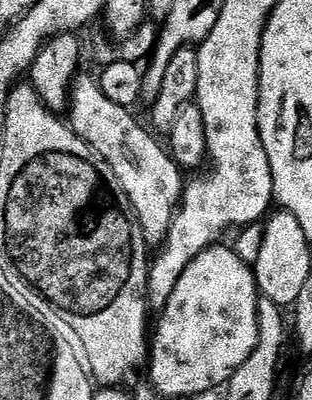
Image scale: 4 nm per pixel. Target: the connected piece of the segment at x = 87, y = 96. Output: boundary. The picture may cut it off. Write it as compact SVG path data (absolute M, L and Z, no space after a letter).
M93 76L73 78L69 113L68 124L74 134L88 143L88 147L92 147L92 151L96 151L96 155L112 167L112 175L120 179L120 187L124 187L124 195L128 195L128 203L134 208L134 218L142 228L147 246L161 246L168 235L174 213L182 202L183 170L178 168L163 142L161 145L158 142L161 140L145 124L142 126L130 109L120 107L120 103L112 103L112 99L104 95Z

